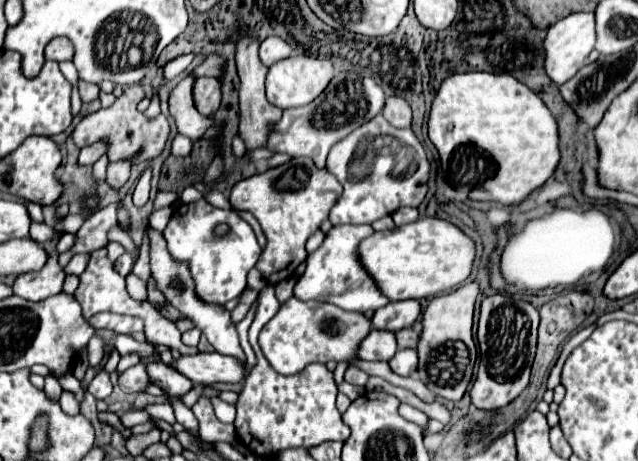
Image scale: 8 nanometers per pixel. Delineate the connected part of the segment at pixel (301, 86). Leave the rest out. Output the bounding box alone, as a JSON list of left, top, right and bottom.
[267,55,335,109]

